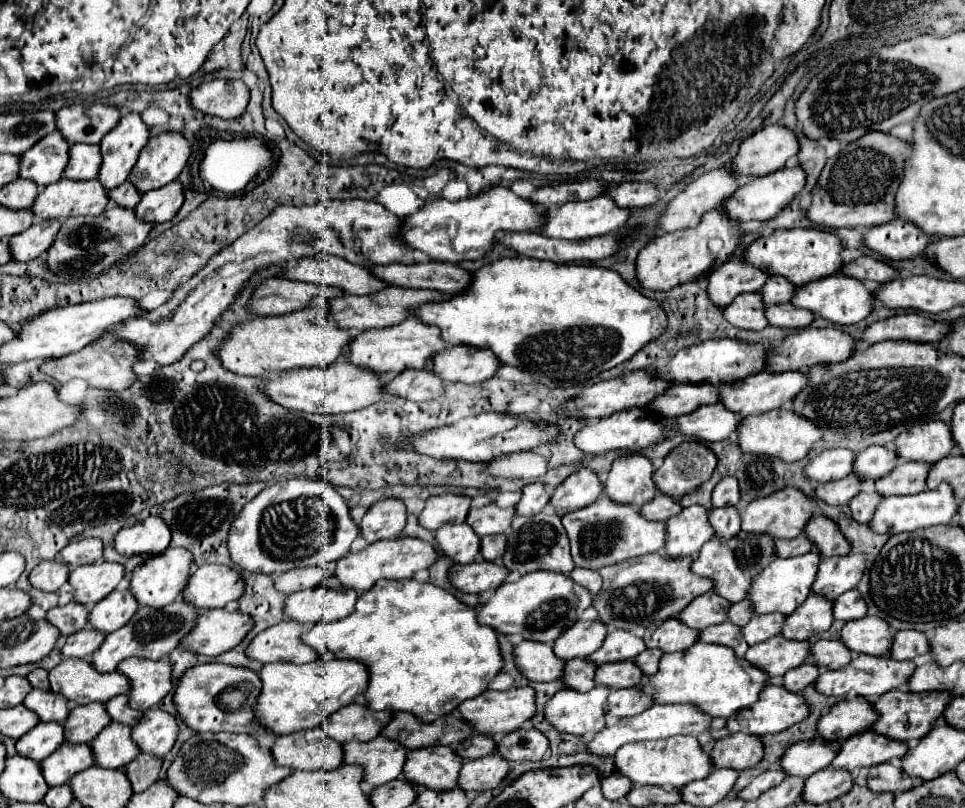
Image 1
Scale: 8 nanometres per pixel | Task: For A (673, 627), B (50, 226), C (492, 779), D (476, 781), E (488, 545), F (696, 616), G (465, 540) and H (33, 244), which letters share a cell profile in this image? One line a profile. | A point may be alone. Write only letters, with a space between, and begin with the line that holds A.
A
B H
C D
E
F
G

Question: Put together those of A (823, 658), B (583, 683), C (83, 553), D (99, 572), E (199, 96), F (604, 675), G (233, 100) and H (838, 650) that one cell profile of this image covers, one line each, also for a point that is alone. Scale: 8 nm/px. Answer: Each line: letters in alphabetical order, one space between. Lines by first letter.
A H
B
C
D
E G
F

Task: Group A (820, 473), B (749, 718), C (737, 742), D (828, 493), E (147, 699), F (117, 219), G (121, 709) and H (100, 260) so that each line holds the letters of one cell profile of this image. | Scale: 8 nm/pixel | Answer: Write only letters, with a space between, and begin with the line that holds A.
A
B
C
D
E
F H
G

